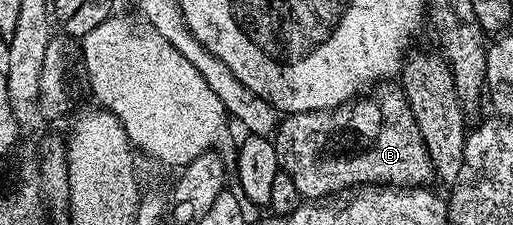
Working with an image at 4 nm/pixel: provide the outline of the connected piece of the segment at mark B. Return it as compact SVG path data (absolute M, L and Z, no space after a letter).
M394 85L355 97L330 111L286 115L279 122L272 136L278 165L296 181L303 200L321 201L359 185L420 187L435 178L406 92L390 86Z

